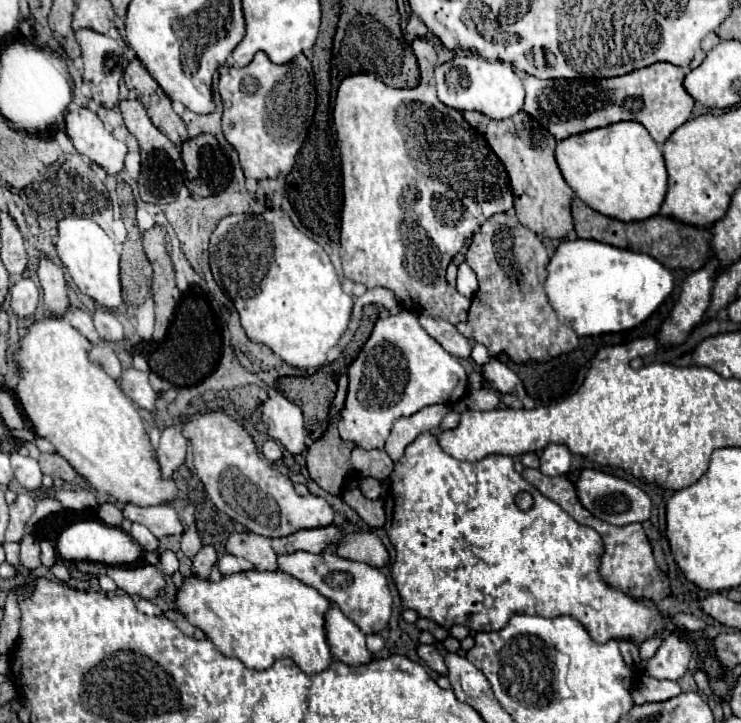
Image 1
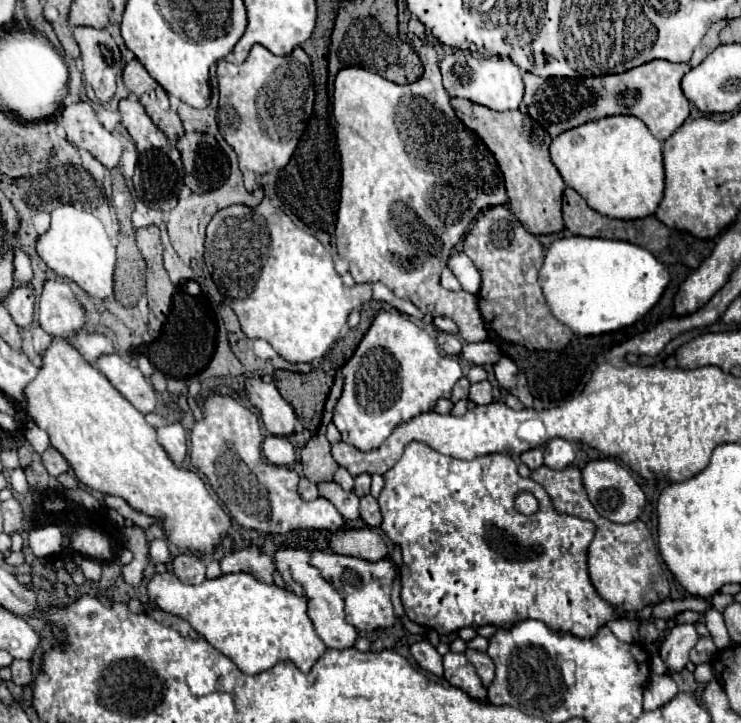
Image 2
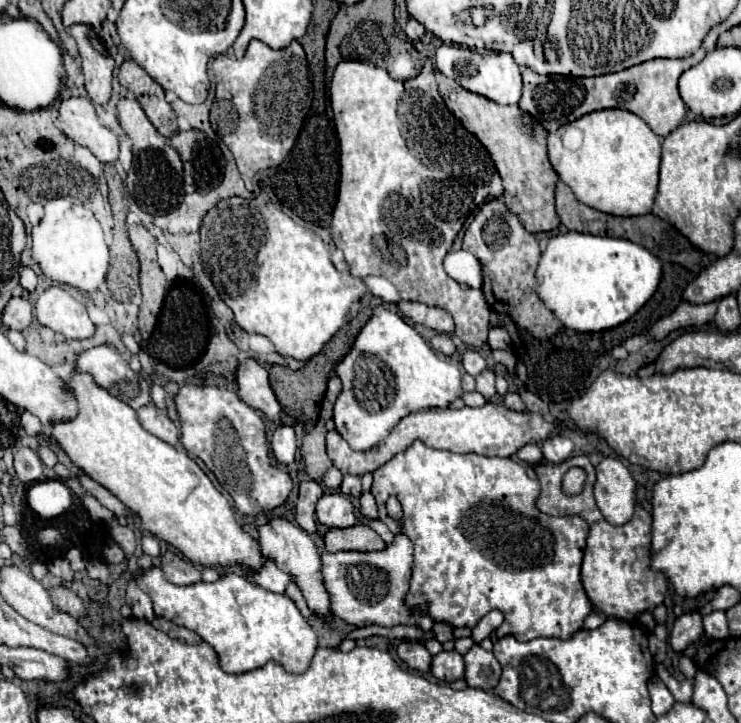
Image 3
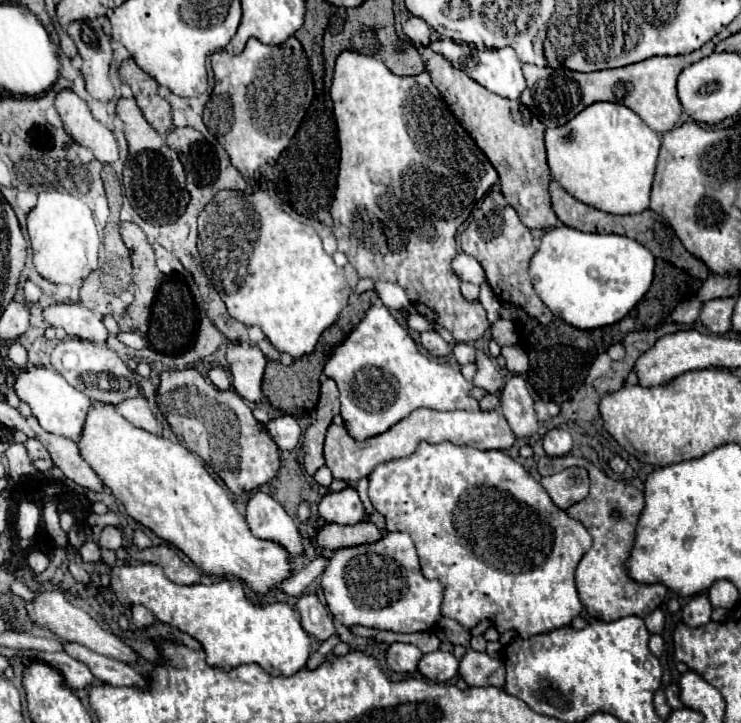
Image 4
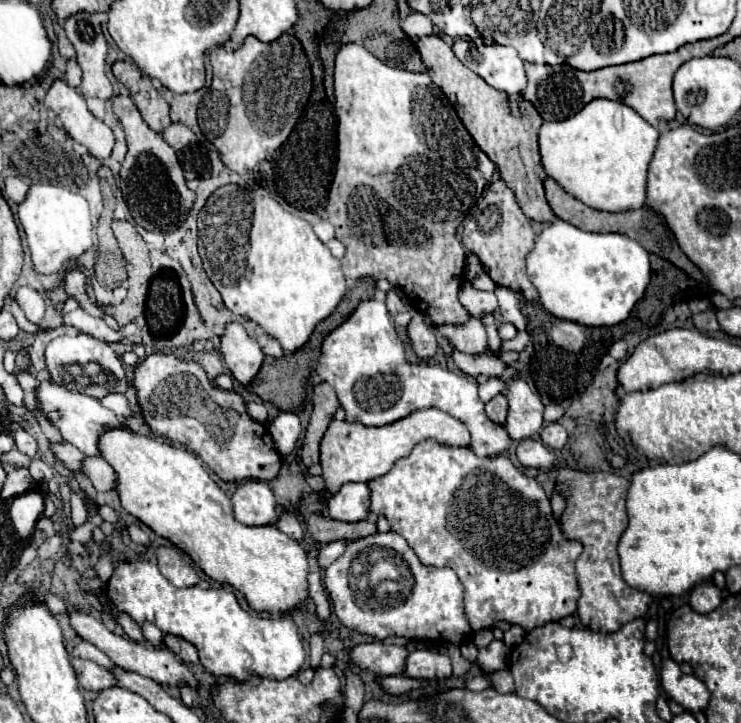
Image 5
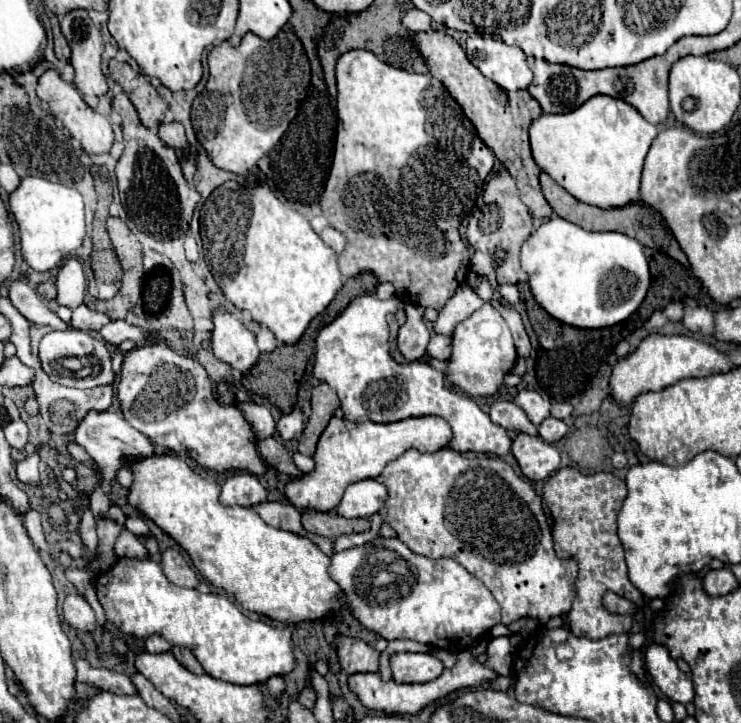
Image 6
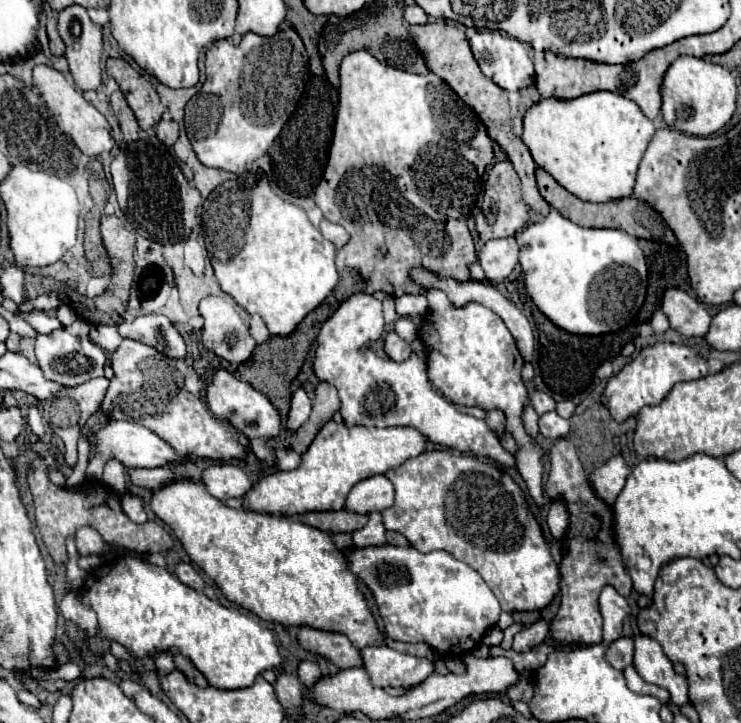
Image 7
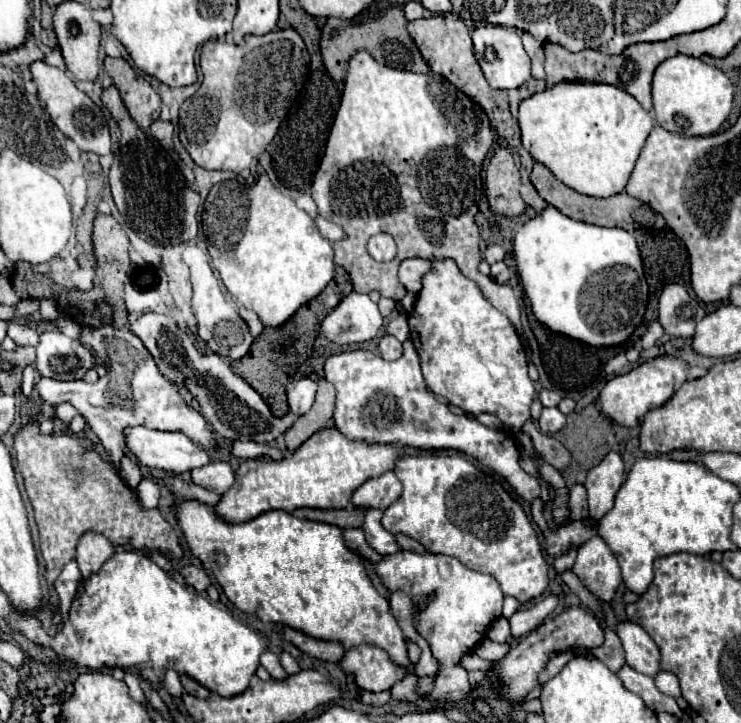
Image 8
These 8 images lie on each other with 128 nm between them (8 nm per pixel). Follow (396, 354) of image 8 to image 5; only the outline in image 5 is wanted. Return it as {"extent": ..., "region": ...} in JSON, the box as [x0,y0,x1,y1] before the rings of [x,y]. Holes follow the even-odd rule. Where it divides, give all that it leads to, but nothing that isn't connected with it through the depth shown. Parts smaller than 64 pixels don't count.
{"extent":[406,312,438,360],"region":[[[416,312],[412,316],[412,320],[408,322],[406,330],[408,330],[408,338],[410,338],[410,344],[412,344],[412,350],[416,352],[416,356],[422,358],[422,360],[432,358],[436,348],[438,348],[438,344],[436,344],[434,332],[426,326],[422,312]]]}

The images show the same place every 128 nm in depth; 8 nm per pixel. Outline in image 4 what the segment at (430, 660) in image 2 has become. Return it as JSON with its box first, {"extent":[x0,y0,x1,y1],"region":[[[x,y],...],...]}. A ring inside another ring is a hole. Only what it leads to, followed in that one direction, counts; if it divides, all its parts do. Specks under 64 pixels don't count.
{"extent":[386,642,422,674],"region":[[[396,642],[396,644],[390,644],[386,650],[388,668],[392,672],[400,672],[400,674],[416,672],[420,658],[422,658],[422,652],[412,644],[398,644]]]}

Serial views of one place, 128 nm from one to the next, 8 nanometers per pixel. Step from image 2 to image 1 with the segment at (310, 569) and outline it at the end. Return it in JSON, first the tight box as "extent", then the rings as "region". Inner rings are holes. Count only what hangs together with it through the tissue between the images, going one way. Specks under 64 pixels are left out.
{"extent":[324,602,372,664],"region":[[[334,602],[324,616],[324,628],[326,642],[336,660],[346,664],[368,664],[372,660],[372,654],[366,650],[366,636]]]}

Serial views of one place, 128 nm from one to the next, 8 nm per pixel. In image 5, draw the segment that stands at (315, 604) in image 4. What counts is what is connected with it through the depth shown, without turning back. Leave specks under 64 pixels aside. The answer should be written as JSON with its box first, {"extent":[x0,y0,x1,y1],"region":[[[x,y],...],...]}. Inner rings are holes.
{"extent":[310,634,324,670],"region":[[[314,634],[312,642],[310,642],[310,666],[312,666],[312,670],[318,670],[322,654],[324,654],[324,650],[322,650],[322,634]]]}

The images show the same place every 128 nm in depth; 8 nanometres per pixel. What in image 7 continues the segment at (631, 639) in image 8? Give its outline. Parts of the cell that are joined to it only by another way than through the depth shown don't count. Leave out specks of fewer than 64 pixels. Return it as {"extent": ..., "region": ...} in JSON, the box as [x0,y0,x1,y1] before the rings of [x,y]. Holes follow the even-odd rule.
{"extent":[632,634,688,706],"region":[[[644,634],[634,636],[634,662],[632,662],[632,666],[646,682],[664,686],[670,692],[672,702],[676,706],[688,704],[686,678],[678,676],[674,672],[672,662],[666,658],[666,654],[662,652],[662,646],[656,640],[652,640],[650,636],[644,636]]]}

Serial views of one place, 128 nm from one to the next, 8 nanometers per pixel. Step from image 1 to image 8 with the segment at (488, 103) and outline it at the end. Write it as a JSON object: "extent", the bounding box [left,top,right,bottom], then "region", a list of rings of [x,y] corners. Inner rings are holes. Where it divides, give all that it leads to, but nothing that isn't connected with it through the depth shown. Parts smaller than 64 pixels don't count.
{"extent":[472,24,530,90],"region":[[[484,24],[472,32],[472,42],[474,42],[474,54],[484,72],[484,78],[492,88],[504,88],[504,90],[518,88],[530,78],[530,56],[526,54],[520,34],[514,28]]]}

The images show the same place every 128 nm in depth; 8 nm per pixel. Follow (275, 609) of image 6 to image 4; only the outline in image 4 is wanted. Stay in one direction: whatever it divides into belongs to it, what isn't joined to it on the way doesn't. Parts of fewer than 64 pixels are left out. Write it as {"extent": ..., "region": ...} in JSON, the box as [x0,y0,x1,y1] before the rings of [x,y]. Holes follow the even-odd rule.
{"extent":[78,402,294,594],"region":[[[94,402],[78,446],[82,458],[124,504],[126,512],[158,538],[180,548],[208,576],[234,576],[246,582],[252,592],[268,594],[294,572],[286,548],[252,536],[228,492],[180,442],[136,428],[112,404]]]}

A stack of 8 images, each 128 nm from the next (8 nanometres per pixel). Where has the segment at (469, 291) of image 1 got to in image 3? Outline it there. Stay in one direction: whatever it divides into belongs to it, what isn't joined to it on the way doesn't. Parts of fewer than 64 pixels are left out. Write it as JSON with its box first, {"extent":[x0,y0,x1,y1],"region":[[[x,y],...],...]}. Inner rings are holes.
{"extent":[444,250,482,288],"region":[[[466,250],[450,252],[444,258],[444,268],[458,284],[468,284],[470,288],[482,288],[482,266],[474,254]]]}

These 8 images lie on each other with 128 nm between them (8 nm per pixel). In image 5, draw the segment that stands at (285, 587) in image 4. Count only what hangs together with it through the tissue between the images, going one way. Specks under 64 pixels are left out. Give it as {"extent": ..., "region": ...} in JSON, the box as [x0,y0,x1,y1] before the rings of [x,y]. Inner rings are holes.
{"extent":[318,540,348,568],"region":[[[334,540],[334,542],[328,542],[320,548],[320,554],[318,554],[318,564],[322,568],[330,566],[338,556],[342,556],[342,552],[346,550],[346,544],[348,540]]]}

